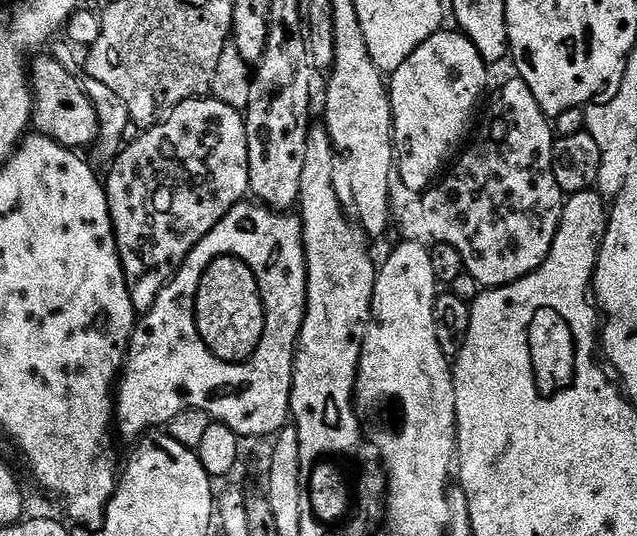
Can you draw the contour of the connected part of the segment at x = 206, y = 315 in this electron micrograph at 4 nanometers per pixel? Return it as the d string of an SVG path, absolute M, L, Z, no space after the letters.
M230 255L217 258L202 273L197 289L194 319L205 346L221 362L237 365L249 361L263 338L266 327L264 302L260 286L250 266Z

